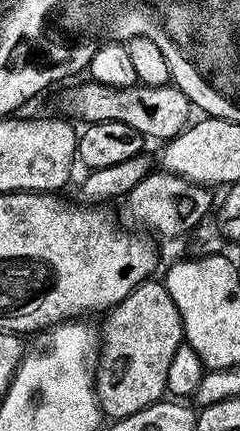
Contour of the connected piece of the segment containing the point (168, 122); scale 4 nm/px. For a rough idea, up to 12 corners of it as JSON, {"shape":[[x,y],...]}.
{"shape":[[92,79],[67,94],[67,117],[124,122],[165,142],[191,123],[170,84],[112,88]]}

